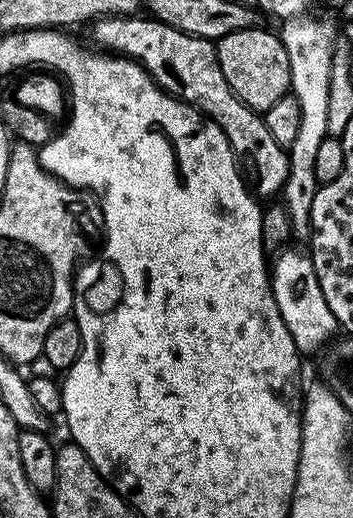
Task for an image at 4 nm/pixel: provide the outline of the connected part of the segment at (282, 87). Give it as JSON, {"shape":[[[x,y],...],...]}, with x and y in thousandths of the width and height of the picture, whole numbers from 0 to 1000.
{"shape":[[[745,52],[657,60],[657,68],[635,68],[612,83],[623,137],[635,137],[635,153],[646,153],[646,168],[705,210],[722,218],[751,220],[759,207],[822,180],[822,131],[816,129],[816,98],[805,98],[805,83],[785,62],[765,64]]]}

